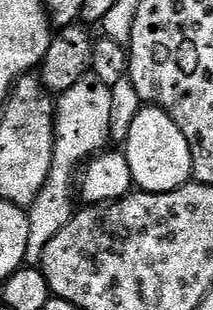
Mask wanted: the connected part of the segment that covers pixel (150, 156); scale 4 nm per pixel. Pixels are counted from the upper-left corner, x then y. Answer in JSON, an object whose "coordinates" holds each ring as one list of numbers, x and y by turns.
{"coordinates":[[144,105,139,109,137,120,133,120,133,128,129,130,125,153,132,183,140,191,149,194,173,192,192,181,189,140,185,140,185,132,181,132,181,128,177,128,161,108]]}

